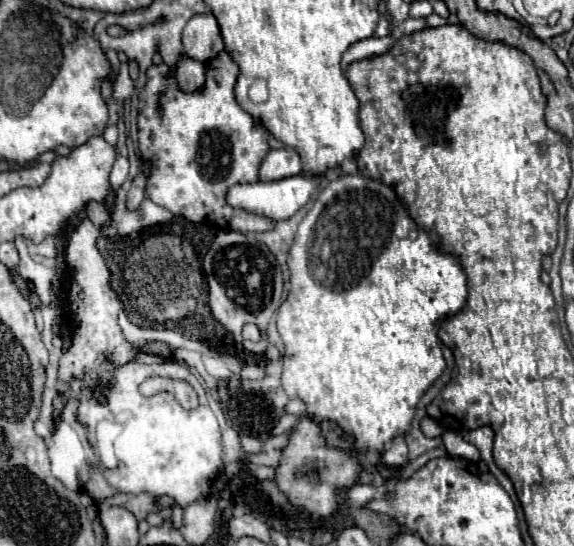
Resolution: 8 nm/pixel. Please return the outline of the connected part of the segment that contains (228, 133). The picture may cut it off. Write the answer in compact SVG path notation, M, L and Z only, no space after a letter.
M222 51L206 63L204 85L186 93L178 87L168 65L152 65L146 73L148 81L138 95L138 149L142 163L150 167L146 195L156 205L192 223L208 223L220 231L258 233L274 229L276 221L234 209L224 199L232 185L260 181L258 171L270 151L266 129L234 97L238 75L240 67Z

